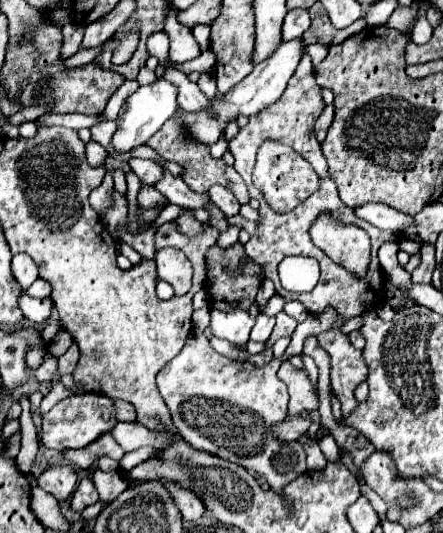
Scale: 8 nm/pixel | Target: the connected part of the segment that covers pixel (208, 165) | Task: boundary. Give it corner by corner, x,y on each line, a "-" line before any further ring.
175,112
163,126
159,132
155,132
151,136
151,140
147,140
147,146
151,146
163,160
169,160
169,162
175,162
179,166
183,166
183,182
193,190
193,192
207,192
213,184
221,184
225,188
229,188
235,198
241,202
241,204
249,204
249,192
247,192
247,186
243,182
243,178
239,176
239,172
233,168
233,166
227,166
223,160
215,160
211,154
209,154
209,148
205,144
197,144
197,140
193,140
189,136
189,132
185,130
183,126
183,120
181,120
181,112

